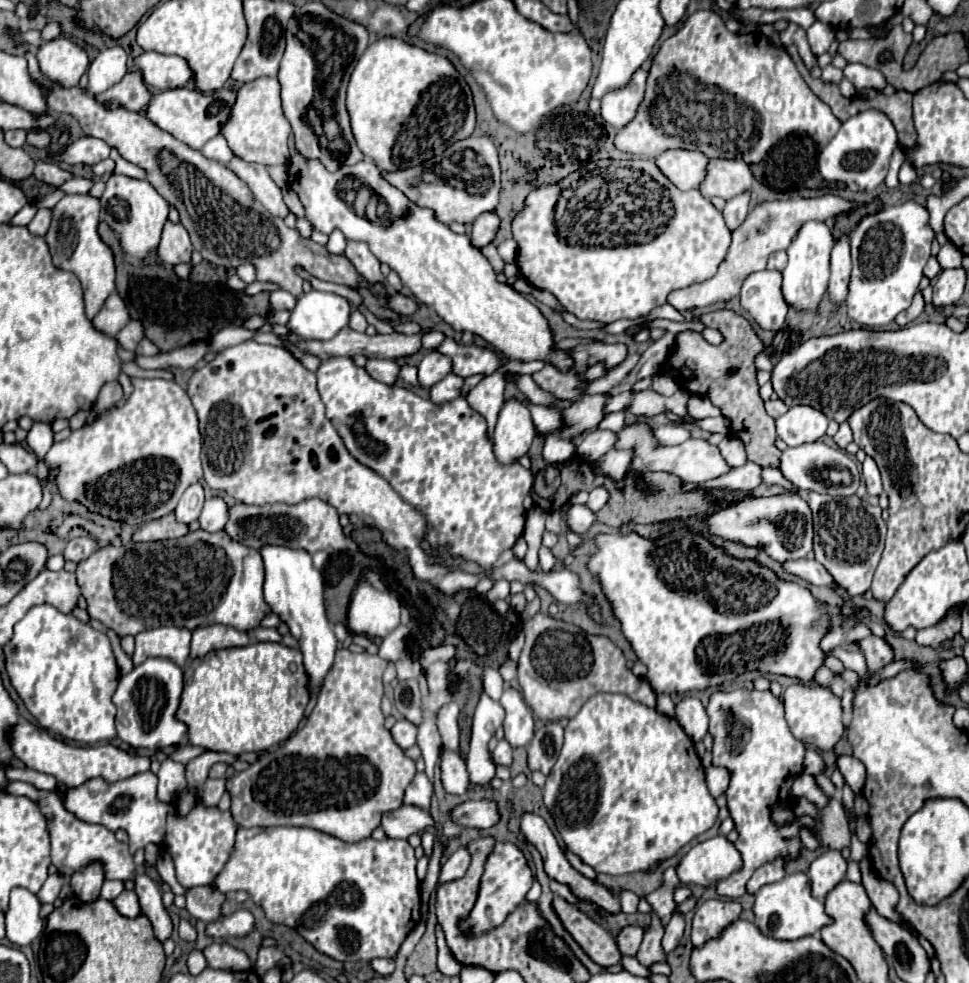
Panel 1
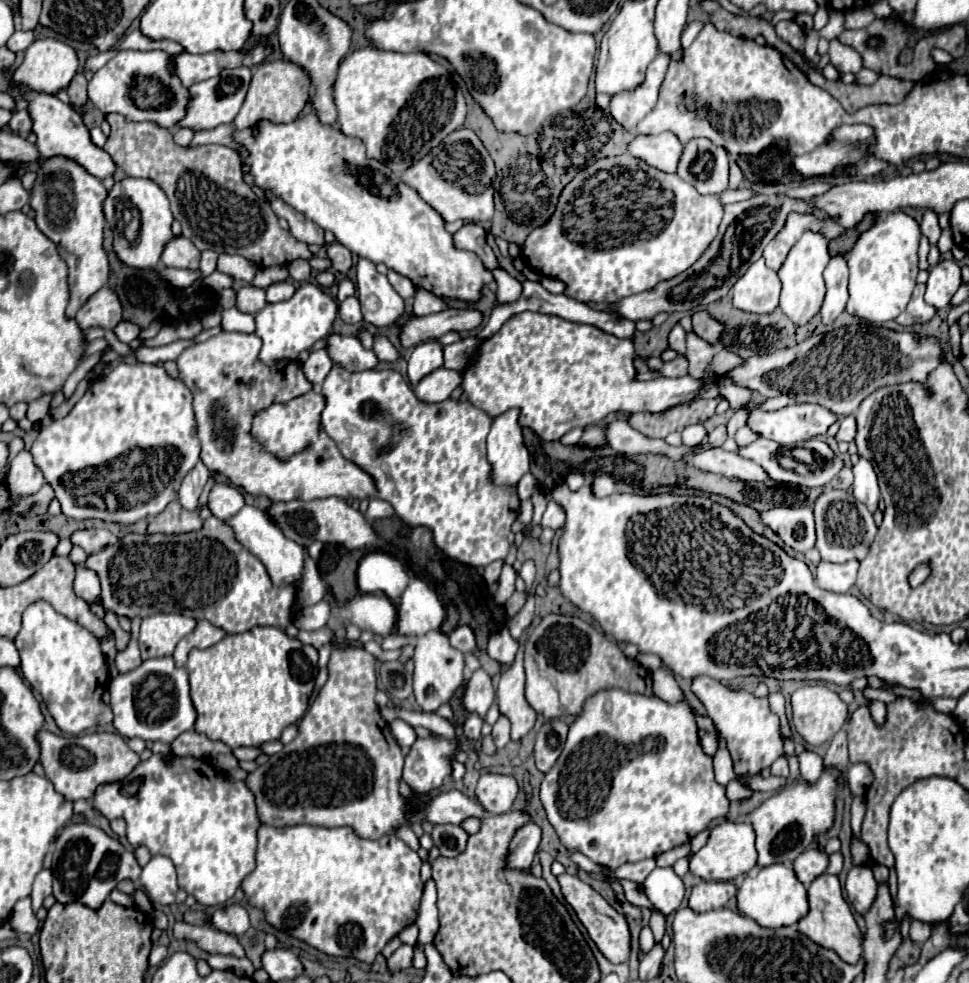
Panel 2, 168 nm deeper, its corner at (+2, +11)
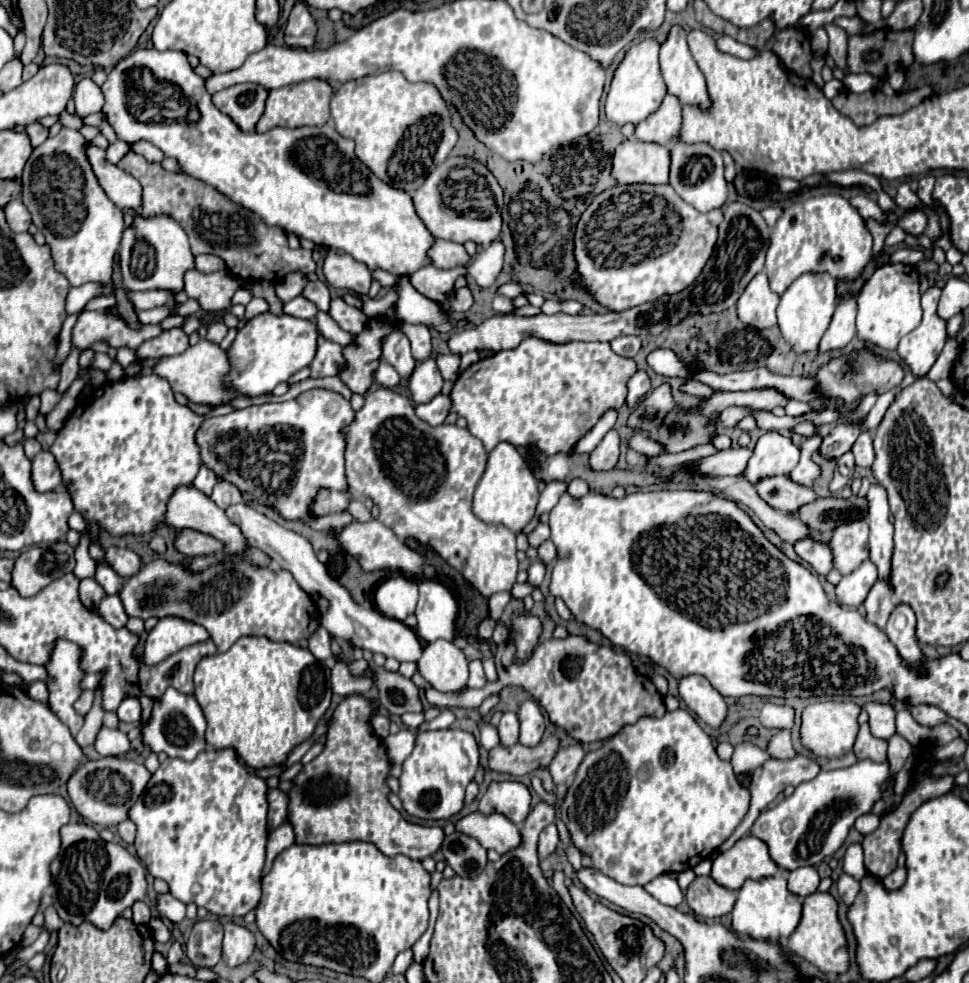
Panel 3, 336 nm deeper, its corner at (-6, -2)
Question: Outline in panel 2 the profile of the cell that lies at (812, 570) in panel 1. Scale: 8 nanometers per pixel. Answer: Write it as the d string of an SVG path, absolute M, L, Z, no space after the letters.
M822 561L817 566L816 582L823 590L846 593L856 581L856 571L858 561L848 561L842 565Z

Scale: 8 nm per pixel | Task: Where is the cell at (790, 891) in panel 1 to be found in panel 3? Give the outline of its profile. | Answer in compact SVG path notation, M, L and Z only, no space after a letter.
M780 874L746 880L738 890L738 898L732 908L732 930L754 940L784 940L796 928L796 922L800 922L800 906L802 898L786 888L786 878Z

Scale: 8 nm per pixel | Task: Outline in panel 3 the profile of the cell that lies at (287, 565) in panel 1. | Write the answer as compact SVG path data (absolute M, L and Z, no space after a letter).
M178 486L174 490L174 494L168 500L166 506L166 516L164 522L176 530L184 530L184 528L192 528L204 534L212 534L214 538L220 538L220 542L224 542L224 550L240 550L240 546L248 546L248 542L244 542L244 538L240 538L240 530L236 530L236 526L232 526L232 522L226 518L226 514L200 490L196 490L196 486Z

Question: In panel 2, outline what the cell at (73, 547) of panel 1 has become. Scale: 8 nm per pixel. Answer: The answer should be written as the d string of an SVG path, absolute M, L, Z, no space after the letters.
M78 529L70 537L72 545L82 547L86 553L100 551L104 545L112 545L112 541L118 541L108 529Z

